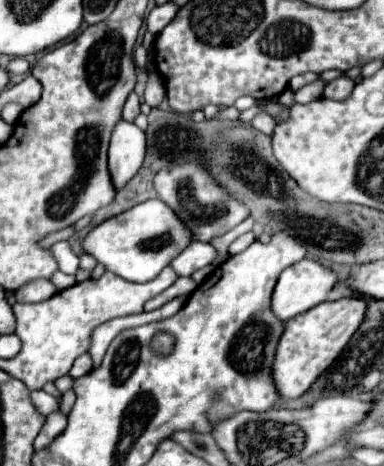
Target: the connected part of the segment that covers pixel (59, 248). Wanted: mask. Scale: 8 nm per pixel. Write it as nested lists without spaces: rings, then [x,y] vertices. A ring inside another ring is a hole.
[[[60,241],[56,245],[52,245],[52,253],[60,265],[60,271],[68,273],[68,275],[76,275],[78,271],[78,257],[72,253],[70,243],[68,241]]]

